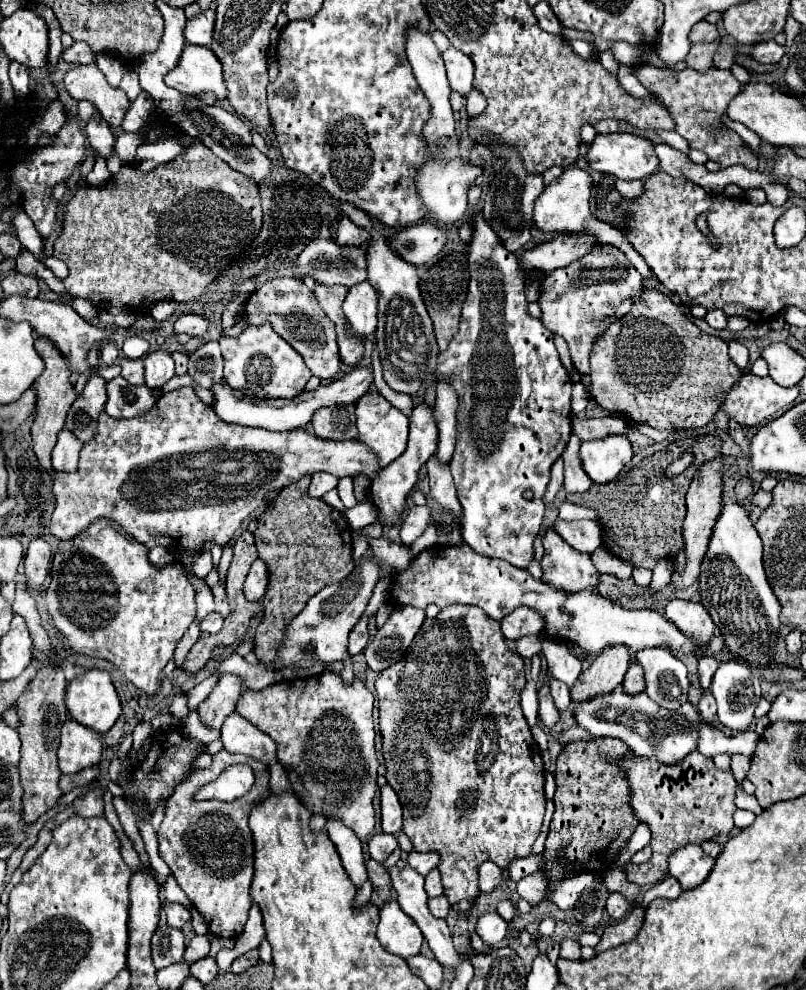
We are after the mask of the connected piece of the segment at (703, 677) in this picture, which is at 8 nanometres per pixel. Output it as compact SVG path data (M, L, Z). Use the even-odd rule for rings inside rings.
M707 655L699 657L699 685L703 689L707 689L711 685L717 667L719 667L719 661L715 657L707 657Z

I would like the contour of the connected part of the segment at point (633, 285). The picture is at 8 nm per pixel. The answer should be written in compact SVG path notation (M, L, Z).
M599 245L571 265L547 273L539 287L537 303L541 307L543 325L567 341L575 369L581 375L589 375L589 353L593 343L613 321L619 321L631 311L635 299L643 295L643 289L643 277L627 261L625 253L613 245Z

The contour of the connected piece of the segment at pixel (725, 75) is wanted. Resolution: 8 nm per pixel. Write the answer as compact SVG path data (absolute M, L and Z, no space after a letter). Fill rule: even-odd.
M637 65L633 69L641 85L649 93L655 93L659 99L663 99L663 103L667 103L677 125L675 131L681 137L685 137L693 149L705 151L711 161L717 161L721 165L721 169L731 165L757 169L757 157L751 151L747 151L741 145L743 141L739 139L739 135L727 129L721 121L721 117L727 111L727 103L741 89L741 83L731 75L731 71L711 67L707 73L697 73L690 68L685 68L683 71L671 71L671 69L657 69L651 65ZM711 127L719 127L719 131L711 131Z

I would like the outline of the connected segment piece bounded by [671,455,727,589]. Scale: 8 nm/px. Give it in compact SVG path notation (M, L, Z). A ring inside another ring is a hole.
M717 455L715 459L703 463L691 485L689 485L689 491L687 491L687 517L685 517L685 527L683 527L683 539L685 539L685 557L687 557L687 569L685 571L675 571L673 575L673 587L675 589L685 589L689 587L697 577L699 577L699 567L701 567L701 561L707 553L707 547L709 547L709 537L713 535L713 527L715 527L715 521L721 513L721 493L723 493L723 471L727 469L725 461L723 461L723 455Z

